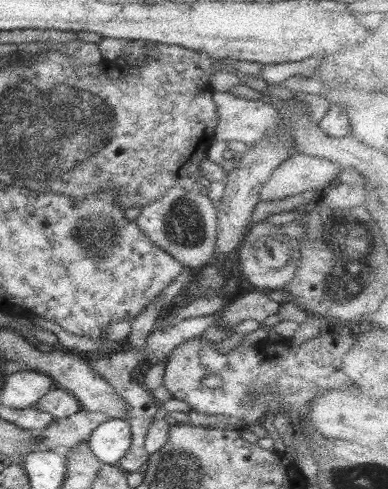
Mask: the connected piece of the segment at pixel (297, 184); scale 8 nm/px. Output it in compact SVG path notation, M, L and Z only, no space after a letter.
M292 153L264 182L259 200L282 200L286 196L296 196L306 190L324 188L328 182L338 177L338 164L322 158L312 158L304 153Z

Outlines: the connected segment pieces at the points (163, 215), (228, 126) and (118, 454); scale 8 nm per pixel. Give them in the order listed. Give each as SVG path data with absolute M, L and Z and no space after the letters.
M171 188L166 194L162 194L158 200L142 207L140 215L134 221L155 246L170 254L176 261L181 262L184 267L200 268L200 266L213 263L216 239L218 238L218 218L216 206L208 195L202 195L198 190Z
M213 91L213 100L217 107L218 122L215 126L215 138L226 142L236 141L244 143L246 148L254 146L260 138L266 138L266 134L274 134L276 124L280 120L276 106L264 104L259 100L244 100L237 98L230 92Z
M108 419L92 431L86 442L102 464L114 466L131 448L131 437L130 423L122 419Z

